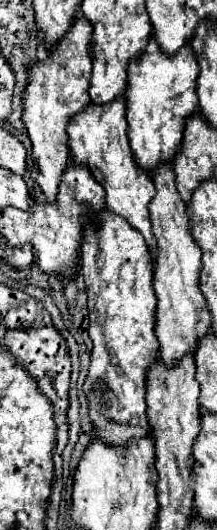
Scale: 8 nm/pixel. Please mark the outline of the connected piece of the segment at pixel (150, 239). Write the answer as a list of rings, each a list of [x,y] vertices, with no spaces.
[[[116,98],[104,106],[90,104],[82,112],[70,118],[66,130],[68,130],[68,146],[72,162],[88,164],[96,182],[100,182],[102,188],[106,190],[108,210],[122,216],[132,228],[136,228],[144,236],[146,244],[154,254],[156,246],[154,246],[154,234],[150,230],[152,222],[148,220],[148,202],[154,198],[156,190],[150,174],[146,174],[140,166],[136,166],[132,158],[132,148],[126,136],[126,102],[122,98]]]

